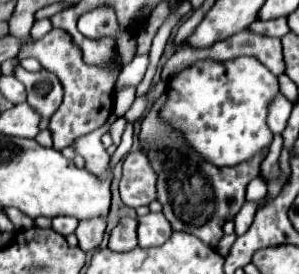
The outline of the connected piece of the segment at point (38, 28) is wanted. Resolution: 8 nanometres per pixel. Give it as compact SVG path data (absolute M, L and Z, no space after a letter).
M45 18L34 23L30 34L37 40L44 37L44 35L46 35L46 31L50 31L50 29L52 29L52 23L50 23L49 18Z

